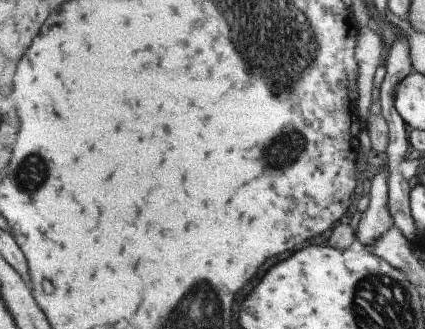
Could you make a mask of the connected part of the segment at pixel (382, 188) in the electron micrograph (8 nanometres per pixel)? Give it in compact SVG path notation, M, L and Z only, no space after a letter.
M381 167L374 172L372 181L367 181L367 191L370 195L370 205L362 213L356 238L368 251L374 249L374 241L380 239L388 231L388 227L395 227L388 211L388 169Z

